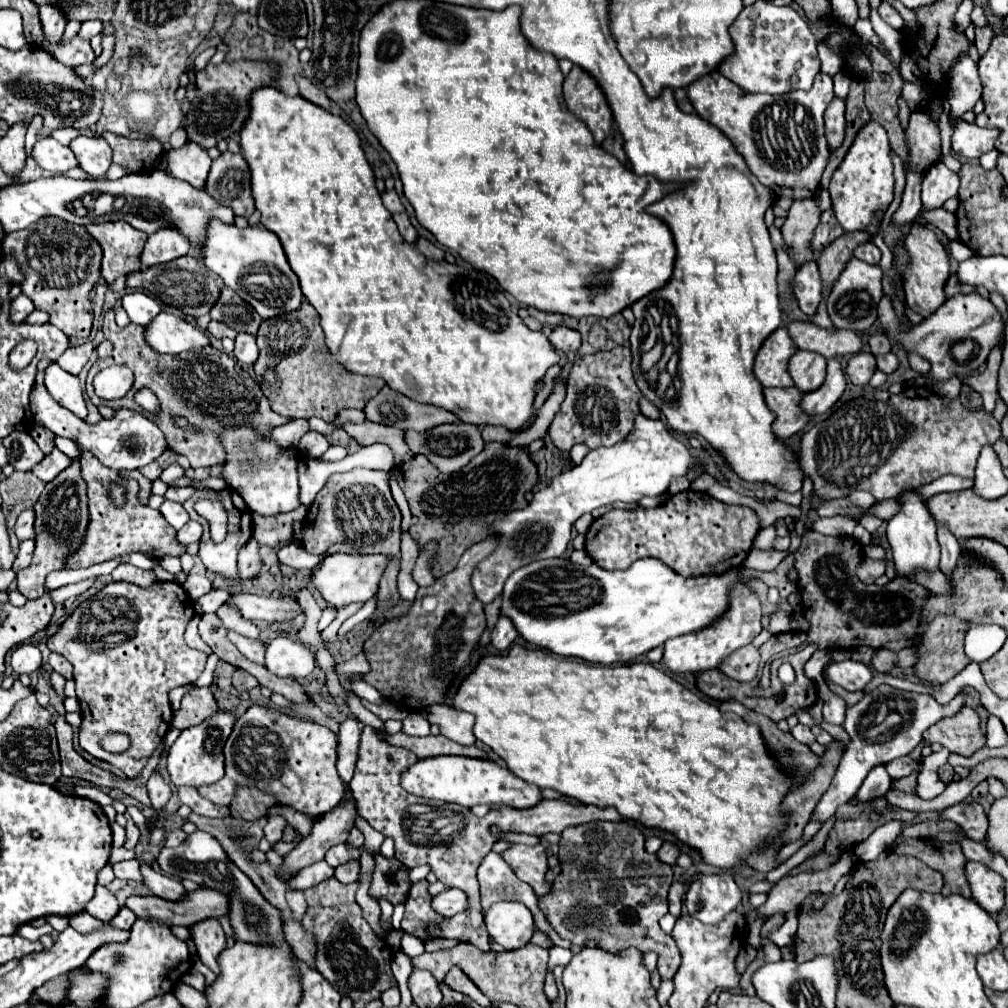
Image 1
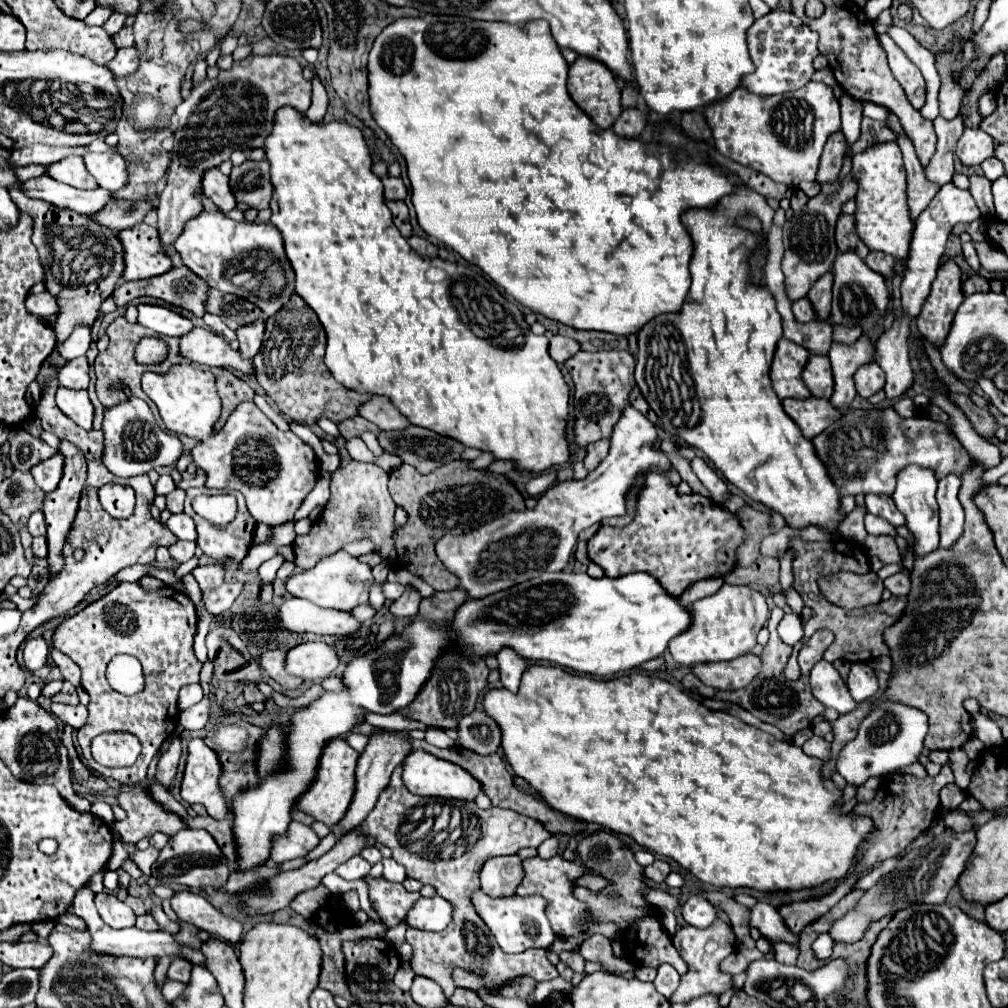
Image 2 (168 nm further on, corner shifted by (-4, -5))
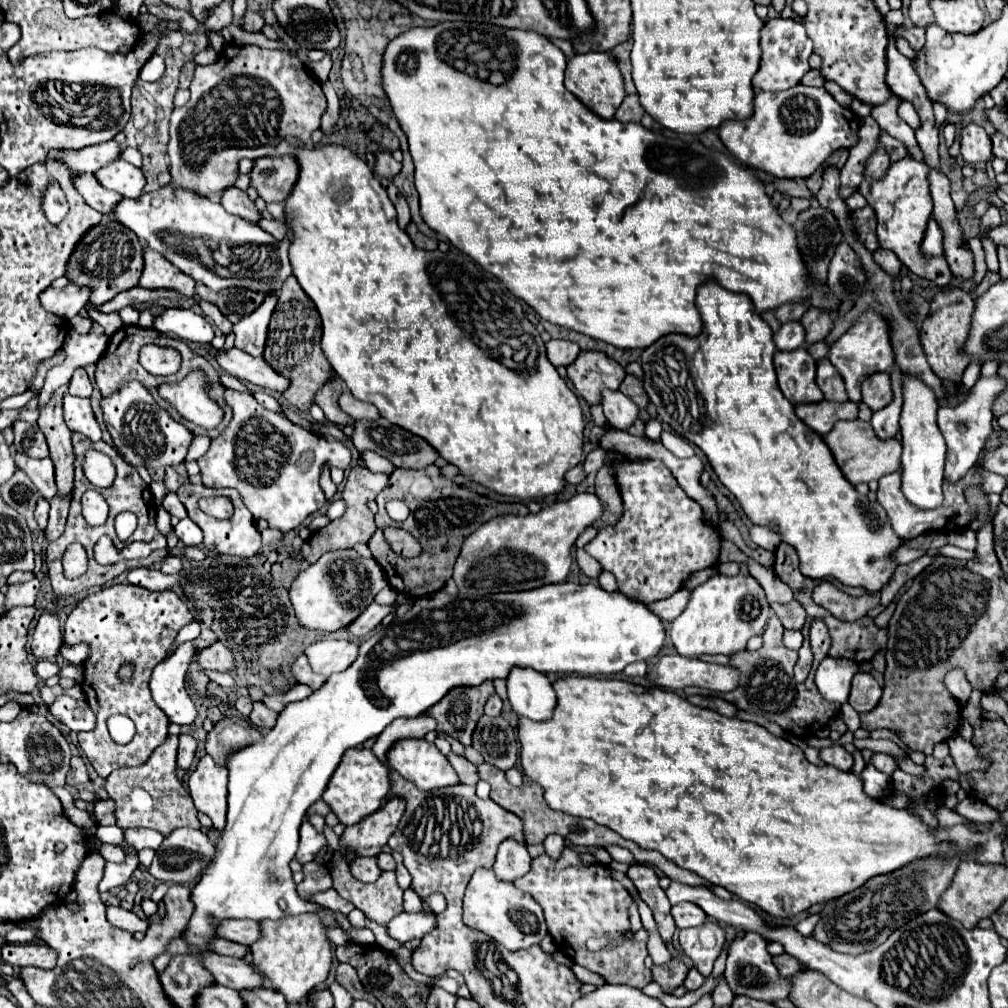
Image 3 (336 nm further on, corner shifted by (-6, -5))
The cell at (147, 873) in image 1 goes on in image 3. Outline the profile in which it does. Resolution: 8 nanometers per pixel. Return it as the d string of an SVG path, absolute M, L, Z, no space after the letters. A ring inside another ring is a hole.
M222 920L222 924L216 926L216 934L226 938L226 940L232 940L232 942L238 942L238 944L244 944L244 946L250 946L252 940L256 940L260 936L260 924L256 920Z

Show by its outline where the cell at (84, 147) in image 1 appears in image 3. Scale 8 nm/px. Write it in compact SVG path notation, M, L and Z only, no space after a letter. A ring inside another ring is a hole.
M120 158L110 162L108 166L100 168L94 176L104 188L114 190L126 198L138 198L146 184L142 170Z

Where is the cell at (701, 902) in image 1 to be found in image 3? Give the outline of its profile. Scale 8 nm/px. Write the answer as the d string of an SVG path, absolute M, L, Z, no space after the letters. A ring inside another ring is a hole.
M682 902L672 906L672 916L676 920L678 928L692 928L692 926L700 926L706 922L706 912L702 912L702 908L698 908L692 902Z

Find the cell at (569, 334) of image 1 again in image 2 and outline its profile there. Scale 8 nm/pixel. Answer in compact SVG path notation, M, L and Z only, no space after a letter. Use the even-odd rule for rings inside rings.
M552 336L550 338L550 346L548 352L552 356L552 360L556 360L558 364L564 364L568 358L572 358L576 352L580 350L580 344L572 338L564 338L564 336Z

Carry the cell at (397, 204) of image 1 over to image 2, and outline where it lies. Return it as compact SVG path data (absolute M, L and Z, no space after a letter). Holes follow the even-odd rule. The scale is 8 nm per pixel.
M386 174L382 178L382 182L384 182L386 200L404 200L406 198L406 186L404 186L402 178L392 178L390 174Z

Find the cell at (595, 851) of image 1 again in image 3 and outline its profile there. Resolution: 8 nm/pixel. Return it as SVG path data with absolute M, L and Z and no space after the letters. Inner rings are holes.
M690 968L688 974L686 974L686 980L684 980L684 986L688 990L696 990L702 986L702 974L696 970L696 968Z

